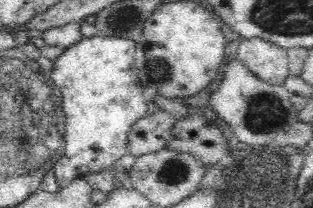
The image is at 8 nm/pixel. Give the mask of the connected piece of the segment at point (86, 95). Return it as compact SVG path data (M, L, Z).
M96 35L82 37L78 43L67 47L53 62L52 82L61 91L61 107L66 115L66 129L63 135L64 151L52 169L59 189L66 188L74 179L84 177L104 169L112 168L121 157L128 154L129 132L134 123L147 115L147 100L144 98L145 79L132 71L135 62L133 39Z

